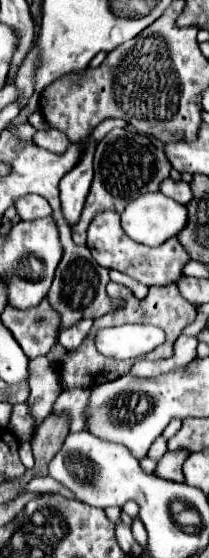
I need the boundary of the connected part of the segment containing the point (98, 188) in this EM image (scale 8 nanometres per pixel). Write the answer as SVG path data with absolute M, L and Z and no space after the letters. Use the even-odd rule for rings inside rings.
M114 128L96 150L94 158L94 180L90 186L90 194L86 198L86 206L82 212L82 220L72 228L72 238L78 246L86 244L86 228L90 220L94 218L94 212L104 212L104 208L114 210L120 206L120 212L126 208L126 204L134 198L138 198L144 192L158 192L162 180L168 178L172 170L172 164L168 162L162 148L158 148L154 142L150 142L148 136L138 134L132 128Z

